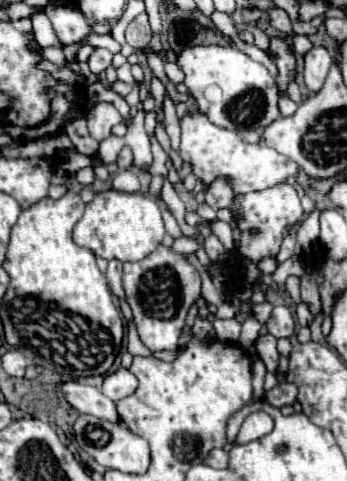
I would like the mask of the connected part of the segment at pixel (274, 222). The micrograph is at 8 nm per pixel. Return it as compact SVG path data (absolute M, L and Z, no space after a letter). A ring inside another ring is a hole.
M216 180L206 190L206 202L210 208L230 208L234 214L234 220L238 222L242 230L242 246L240 254L248 256L252 262L258 262L264 256L276 256L282 244L282 232L284 226L296 222L302 216L302 206L298 192L290 184L276 184L274 188L262 190L262 192L250 192L246 196L232 196L232 188L226 180Z

